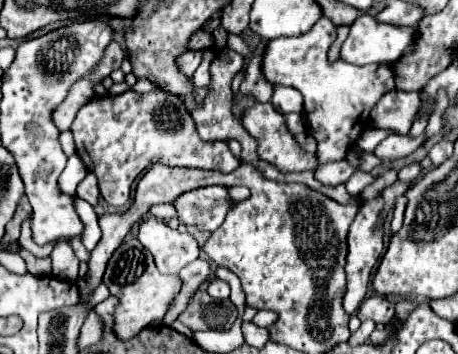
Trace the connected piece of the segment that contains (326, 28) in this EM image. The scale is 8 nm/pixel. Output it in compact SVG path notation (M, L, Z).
M321 17L307 33L299 37L279 37L267 41L261 59L261 73L267 83L293 87L305 97L305 115L309 133L317 139L319 163L345 159L347 149L369 127L369 113L375 103L381 95L395 89L395 77L389 65L357 67L343 61L329 63L327 51L335 41L335 29L337 27L327 17Z

